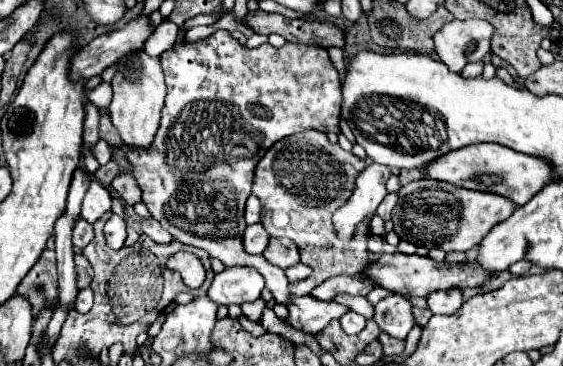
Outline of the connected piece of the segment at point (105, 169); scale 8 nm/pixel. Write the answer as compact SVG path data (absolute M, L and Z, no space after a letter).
M111 160L109 164L105 164L105 166L101 166L97 172L95 172L95 178L103 184L103 186L109 186L111 184L111 180L117 176L121 172L121 168Z

